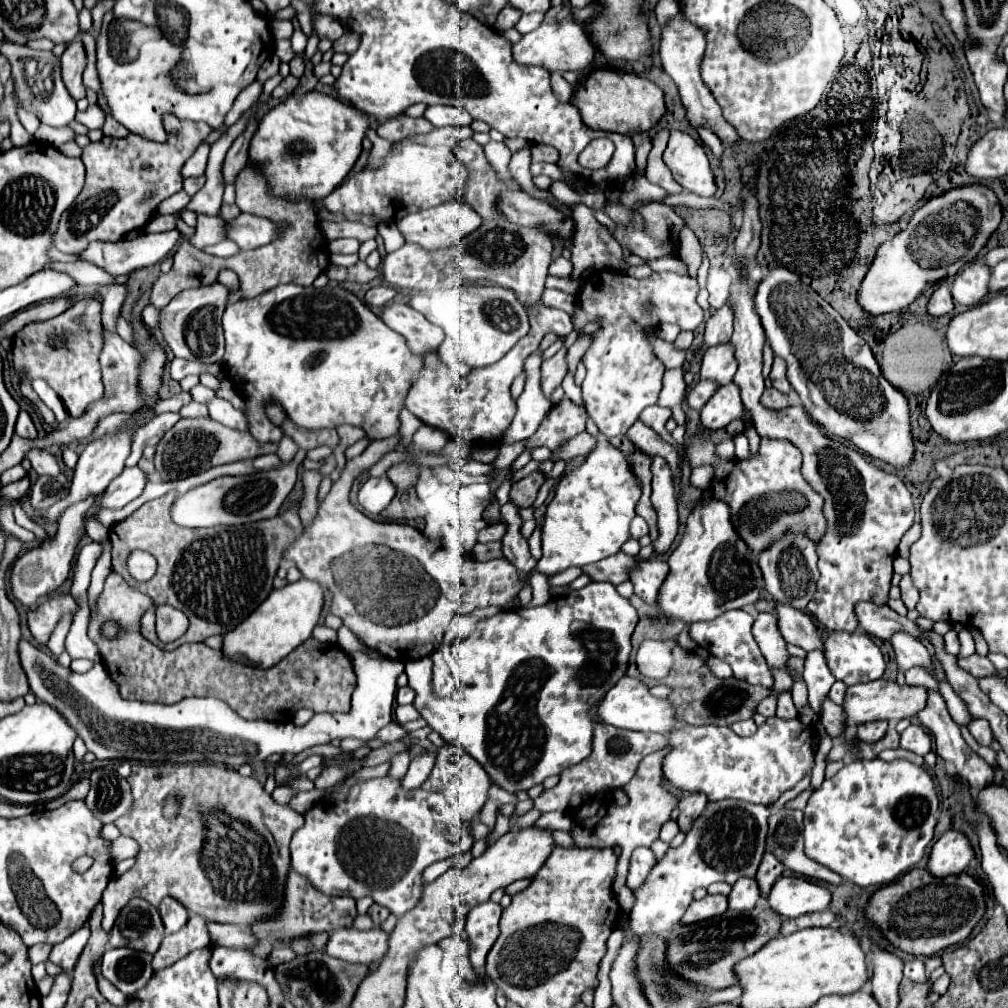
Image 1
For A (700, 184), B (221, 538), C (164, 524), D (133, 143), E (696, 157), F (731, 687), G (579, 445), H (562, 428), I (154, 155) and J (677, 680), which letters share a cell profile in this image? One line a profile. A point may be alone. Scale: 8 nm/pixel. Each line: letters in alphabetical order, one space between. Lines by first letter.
A E
B C
D I
F J
G
H

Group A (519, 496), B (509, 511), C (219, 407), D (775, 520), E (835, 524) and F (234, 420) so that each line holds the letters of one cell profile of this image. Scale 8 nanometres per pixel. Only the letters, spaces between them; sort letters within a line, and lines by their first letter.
A
B
C F
D
E

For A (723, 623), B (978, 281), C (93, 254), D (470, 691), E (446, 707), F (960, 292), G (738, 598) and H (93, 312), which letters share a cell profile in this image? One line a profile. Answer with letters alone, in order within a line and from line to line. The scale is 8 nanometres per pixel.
A
B F
C
D E
G
H

